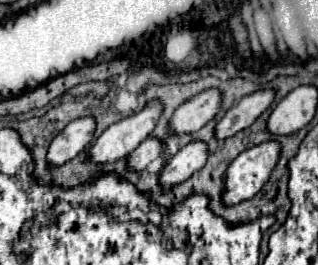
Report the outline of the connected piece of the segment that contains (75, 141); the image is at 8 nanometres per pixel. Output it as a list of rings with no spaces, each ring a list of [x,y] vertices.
[[[78,118],[70,122],[62,130],[62,134],[58,134],[54,142],[50,142],[46,162],[50,162],[50,166],[62,166],[76,158],[90,144],[94,128],[96,128],[94,118]]]

